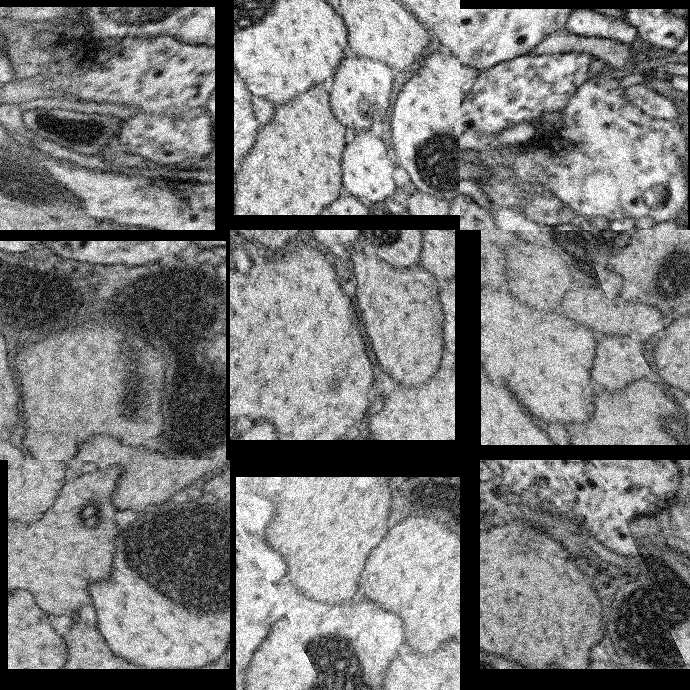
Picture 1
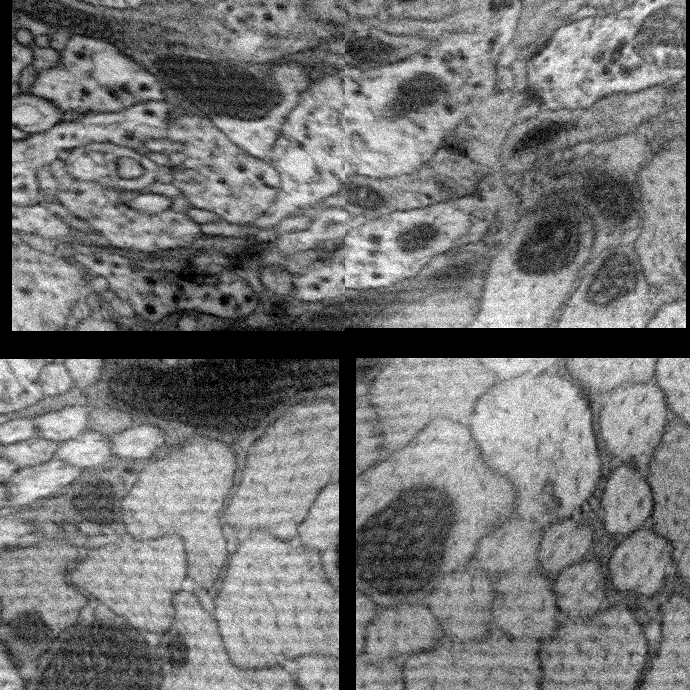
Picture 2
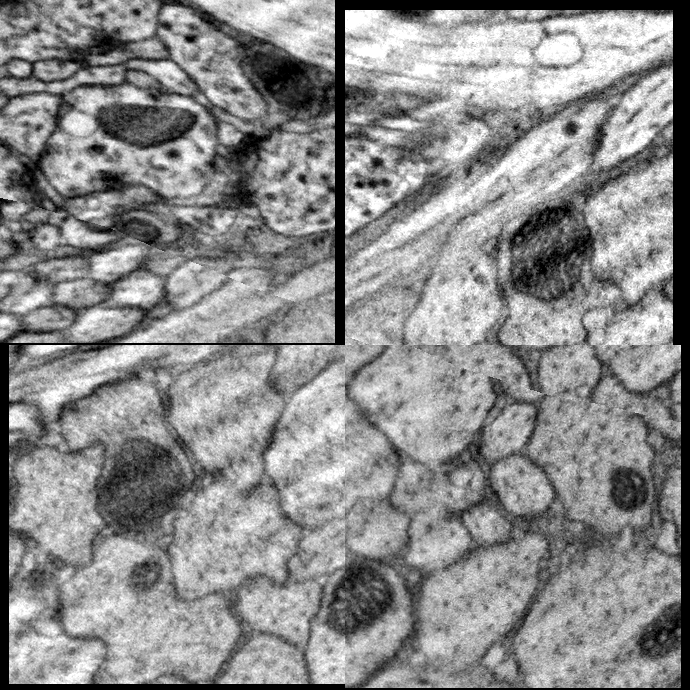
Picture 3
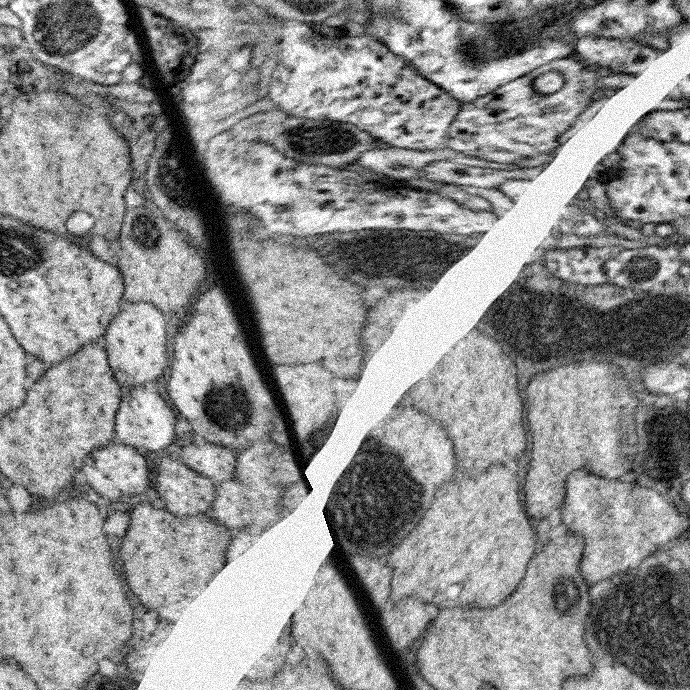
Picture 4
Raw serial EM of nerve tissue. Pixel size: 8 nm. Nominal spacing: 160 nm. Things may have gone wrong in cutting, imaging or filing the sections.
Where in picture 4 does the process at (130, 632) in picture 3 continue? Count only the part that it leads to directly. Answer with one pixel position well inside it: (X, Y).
(457, 654)

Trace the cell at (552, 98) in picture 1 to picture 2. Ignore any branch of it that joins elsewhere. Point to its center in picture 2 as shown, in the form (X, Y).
(219, 177)

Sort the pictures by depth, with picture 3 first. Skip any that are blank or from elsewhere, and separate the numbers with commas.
3, 2, 4, 1

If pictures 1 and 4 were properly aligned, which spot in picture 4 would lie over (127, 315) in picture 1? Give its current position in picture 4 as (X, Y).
(624, 337)

